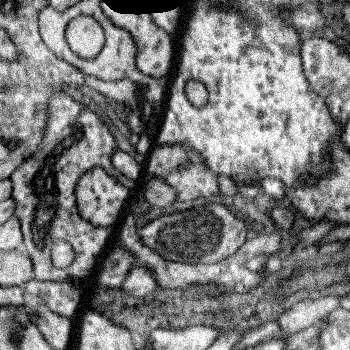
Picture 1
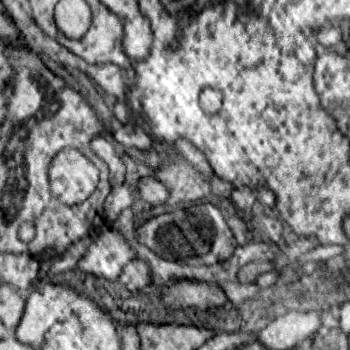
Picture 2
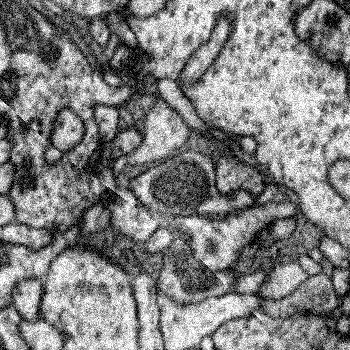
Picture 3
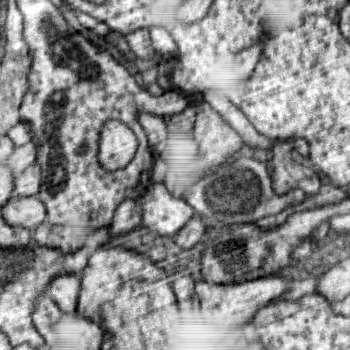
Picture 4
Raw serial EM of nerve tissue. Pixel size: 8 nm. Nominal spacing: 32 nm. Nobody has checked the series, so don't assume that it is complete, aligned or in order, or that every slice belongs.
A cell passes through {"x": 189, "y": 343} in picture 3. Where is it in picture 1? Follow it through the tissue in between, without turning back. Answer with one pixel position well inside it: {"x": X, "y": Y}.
{"x": 175, "y": 349}

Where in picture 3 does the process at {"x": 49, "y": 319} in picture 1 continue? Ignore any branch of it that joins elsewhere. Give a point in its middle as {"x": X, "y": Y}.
{"x": 28, "y": 297}

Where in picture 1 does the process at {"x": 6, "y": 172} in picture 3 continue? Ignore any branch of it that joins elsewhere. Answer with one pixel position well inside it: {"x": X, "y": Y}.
{"x": 8, "y": 238}

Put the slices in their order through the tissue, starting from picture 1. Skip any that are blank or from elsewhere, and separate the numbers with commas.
1, 2, 4, 3

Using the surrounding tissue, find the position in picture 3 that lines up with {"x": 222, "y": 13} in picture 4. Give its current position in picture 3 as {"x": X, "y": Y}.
{"x": 181, "y": 7}

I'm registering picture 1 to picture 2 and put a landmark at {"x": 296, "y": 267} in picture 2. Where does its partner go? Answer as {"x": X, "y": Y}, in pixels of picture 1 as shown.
{"x": 306, "y": 253}

